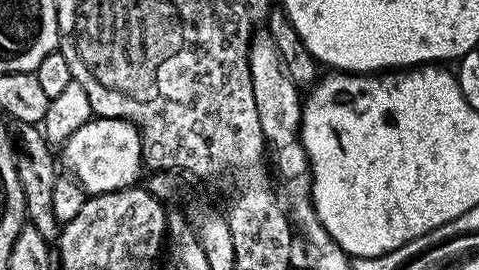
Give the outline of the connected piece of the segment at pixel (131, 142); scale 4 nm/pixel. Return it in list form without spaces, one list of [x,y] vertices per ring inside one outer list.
[[[93,117],[74,136],[70,136],[62,144],[62,166],[69,175],[75,178],[83,187],[85,195],[95,196],[109,194],[119,190],[130,190],[137,185],[142,171],[142,159],[144,157],[144,143],[140,140],[140,128],[135,122],[127,122],[124,118],[97,118]]]

